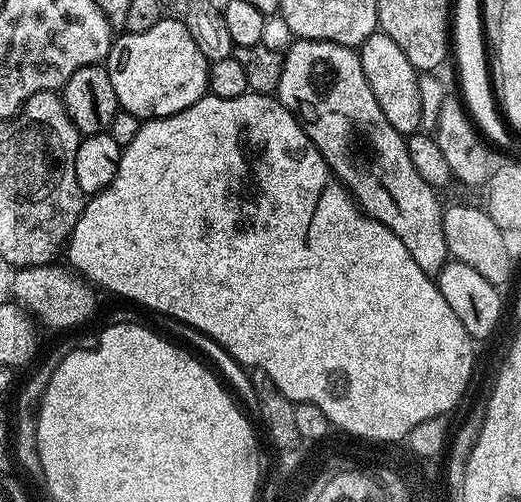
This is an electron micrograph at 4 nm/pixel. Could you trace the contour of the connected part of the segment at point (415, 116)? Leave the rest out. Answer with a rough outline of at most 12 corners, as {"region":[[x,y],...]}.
{"region":[[381,29],[360,48],[388,125],[422,127],[420,72]]}

